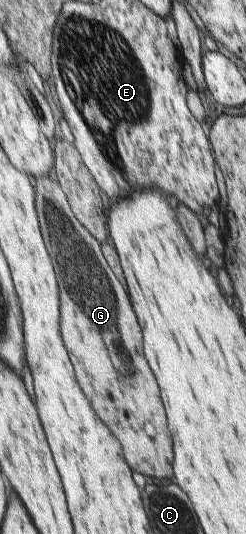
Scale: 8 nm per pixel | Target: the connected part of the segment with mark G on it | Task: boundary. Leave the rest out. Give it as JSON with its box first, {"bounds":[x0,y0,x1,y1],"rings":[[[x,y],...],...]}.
{"bounds":[35,177,171,479],"rings":[[[37,177],[35,181],[35,211],[37,211],[37,221],[39,221],[39,229],[41,229],[41,235],[43,235],[43,241],[45,241],[45,247],[47,249],[53,250],[55,252],[54,259],[57,261],[57,266],[59,271],[57,271],[57,277],[62,277],[62,283],[59,283],[59,333],[61,333],[61,339],[63,345],[65,345],[65,351],[69,355],[69,361],[73,367],[75,373],[75,381],[79,383],[85,399],[89,401],[95,415],[100,418],[102,422],[108,429],[112,431],[113,435],[117,435],[117,441],[121,441],[121,445],[125,445],[125,461],[129,461],[129,469],[131,471],[137,471],[141,475],[149,475],[149,477],[159,477],[159,479],[169,479],[171,477],[171,439],[169,439],[169,431],[165,427],[165,417],[163,417],[163,407],[161,407],[161,401],[159,401],[159,393],[157,393],[156,378],[153,379],[151,375],[151,367],[145,361],[142,352],[142,333],[140,331],[139,322],[136,320],[135,314],[132,310],[132,305],[129,301],[128,285],[120,285],[119,281],[111,267],[105,263],[103,255],[101,255],[100,243],[97,243],[89,231],[81,225],[80,220],[73,215],[69,204],[67,203],[67,198],[63,195],[60,185],[51,180],[50,177]]]}

